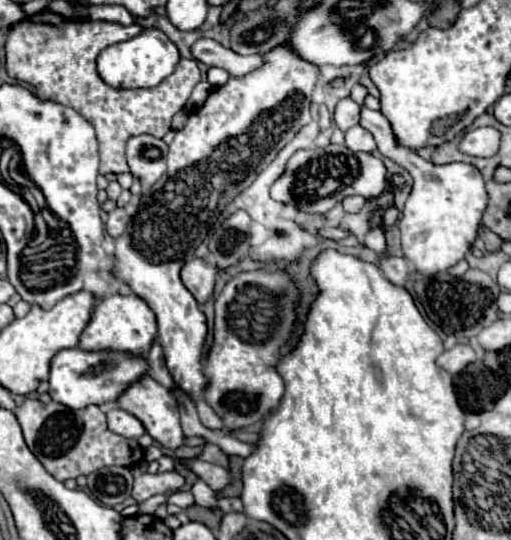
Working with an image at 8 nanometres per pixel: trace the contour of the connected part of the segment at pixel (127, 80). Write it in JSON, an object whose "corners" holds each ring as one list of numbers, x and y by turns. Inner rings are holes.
{"corners":[[146,29,140,35,114,43,98,55,98,73,110,87,116,89,138,89,138,87,156,87,162,79,174,73,180,55,176,45,158,29]]}

